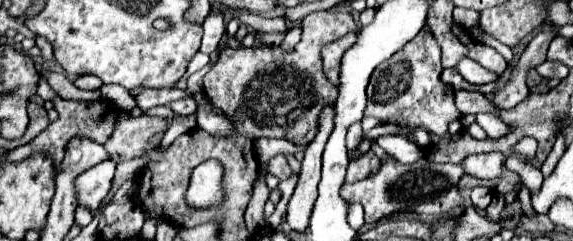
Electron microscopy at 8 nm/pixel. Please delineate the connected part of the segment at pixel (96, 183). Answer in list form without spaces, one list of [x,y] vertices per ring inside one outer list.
[[[102,160],[100,164],[88,168],[88,172],[82,172],[76,178],[76,182],[74,182],[76,198],[82,206],[86,206],[90,210],[90,214],[94,214],[100,208],[102,200],[110,192],[114,168],[116,168],[116,162]]]

